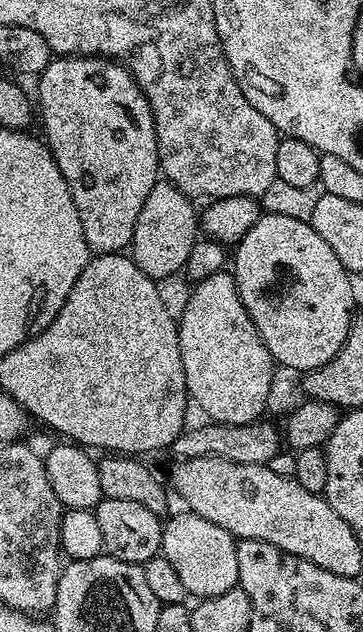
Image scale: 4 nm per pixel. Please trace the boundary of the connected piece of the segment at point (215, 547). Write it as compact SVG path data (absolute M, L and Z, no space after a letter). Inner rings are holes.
M192 513L177 515L164 524L161 533L161 554L175 565L175 573L183 580L183 589L190 596L197 595L198 600L210 599L227 589L238 586L239 557L237 556L238 540L234 539L227 529L207 521Z

